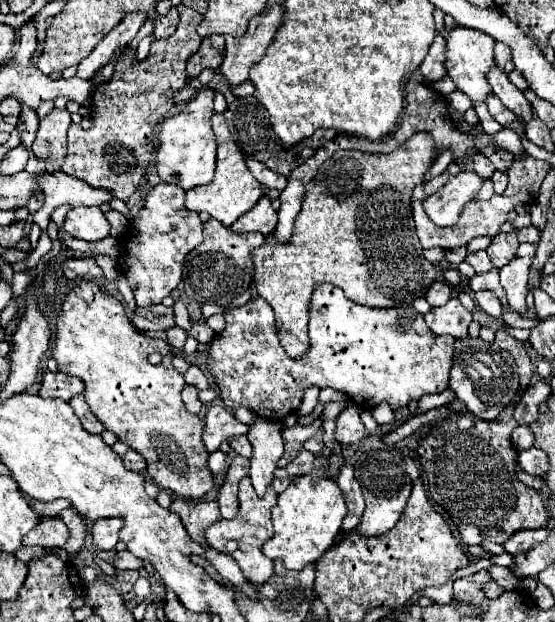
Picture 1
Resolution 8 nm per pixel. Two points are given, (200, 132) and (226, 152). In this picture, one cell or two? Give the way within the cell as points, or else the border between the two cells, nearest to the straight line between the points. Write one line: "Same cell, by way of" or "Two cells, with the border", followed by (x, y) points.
Two cells, with the border (185, 191), (196, 188), (196, 186), (208, 185), (215, 176), (217, 144), (211, 127), (211, 118), (215, 113)

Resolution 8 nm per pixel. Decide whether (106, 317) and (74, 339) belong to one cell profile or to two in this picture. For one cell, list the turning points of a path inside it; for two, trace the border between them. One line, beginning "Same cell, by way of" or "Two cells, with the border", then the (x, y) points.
Same cell, by way of (90, 334)

